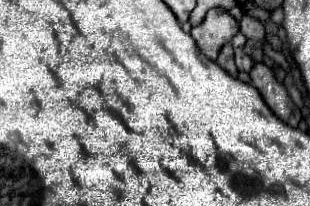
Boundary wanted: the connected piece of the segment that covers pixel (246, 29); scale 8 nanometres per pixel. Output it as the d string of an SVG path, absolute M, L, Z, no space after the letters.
M244 16L240 20L240 32L246 38L252 38L252 40L262 40L264 38L264 26L256 18L252 18L252 16Z

